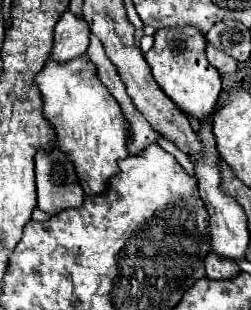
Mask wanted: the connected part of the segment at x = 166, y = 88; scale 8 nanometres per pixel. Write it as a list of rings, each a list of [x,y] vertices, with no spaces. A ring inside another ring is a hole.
[[[185,26],[161,28],[155,32],[153,38],[155,44],[145,54],[145,60],[151,66],[151,74],[155,82],[161,86],[161,90],[177,104],[177,108],[181,108],[193,118],[201,120],[205,114],[211,114],[221,94],[221,76],[205,58],[205,36],[197,28]]]

